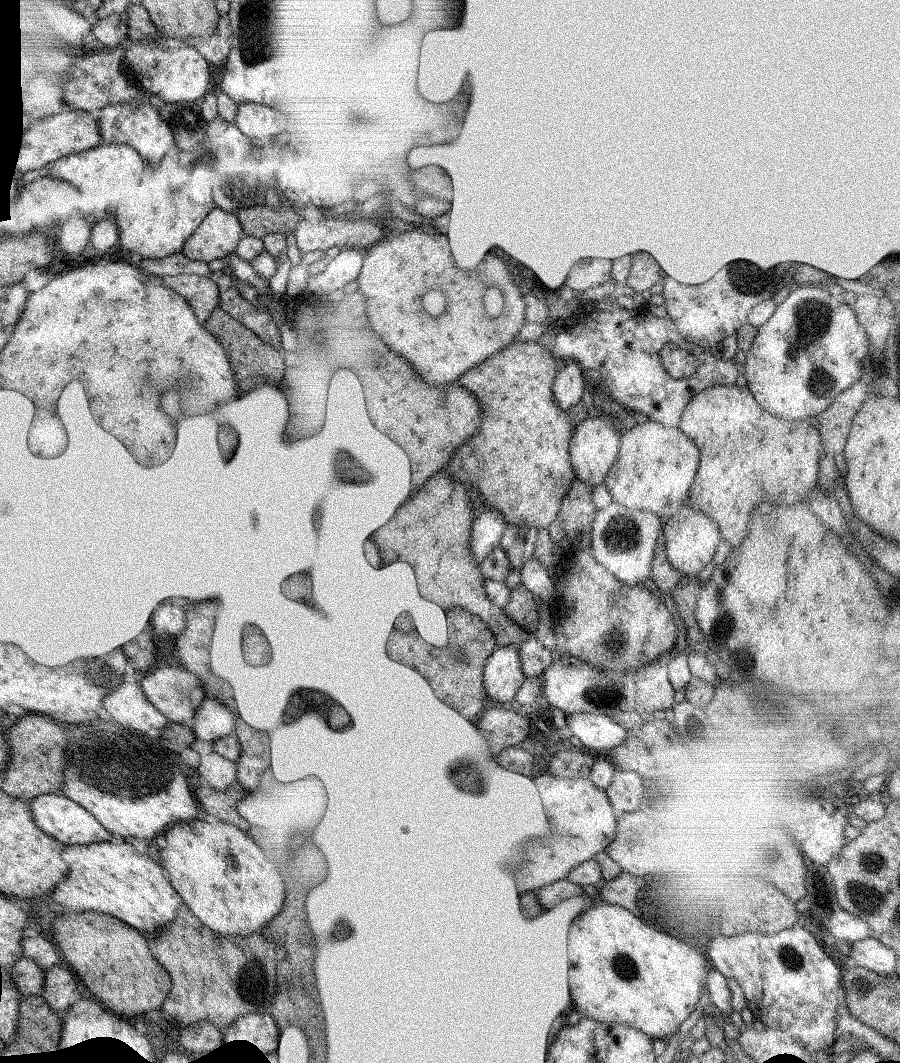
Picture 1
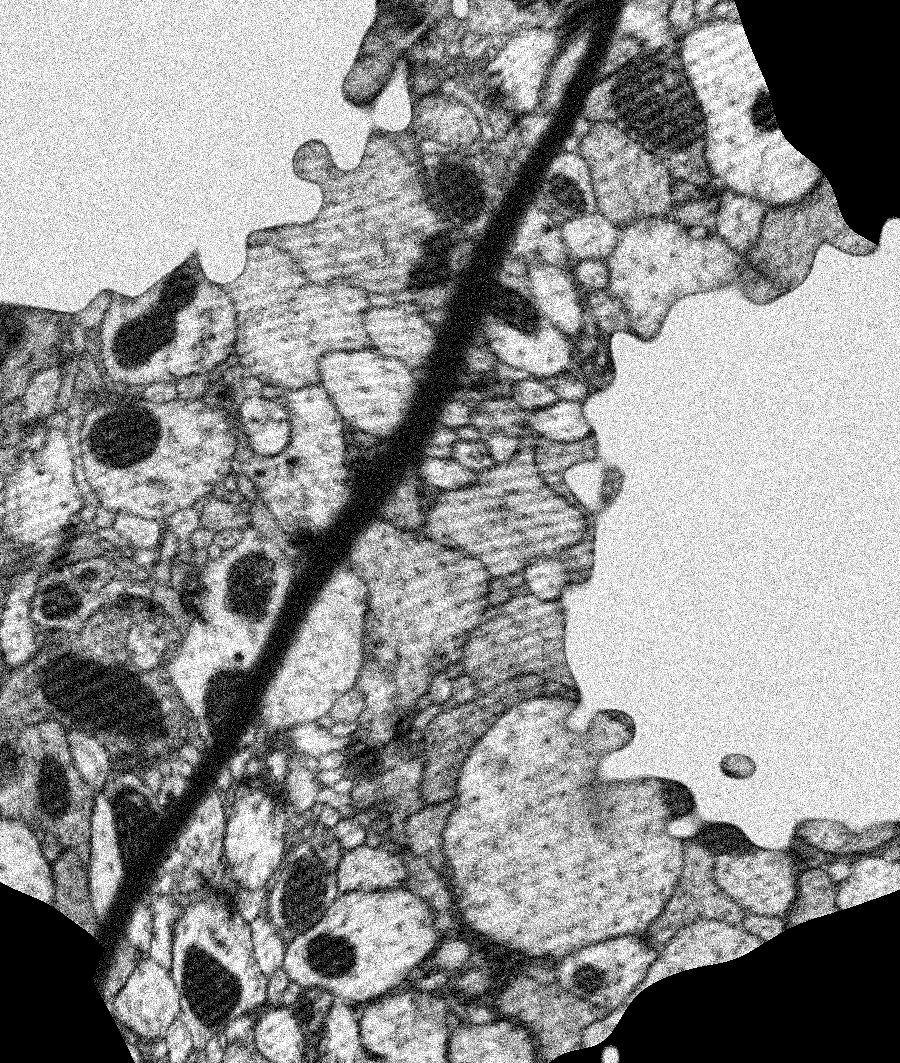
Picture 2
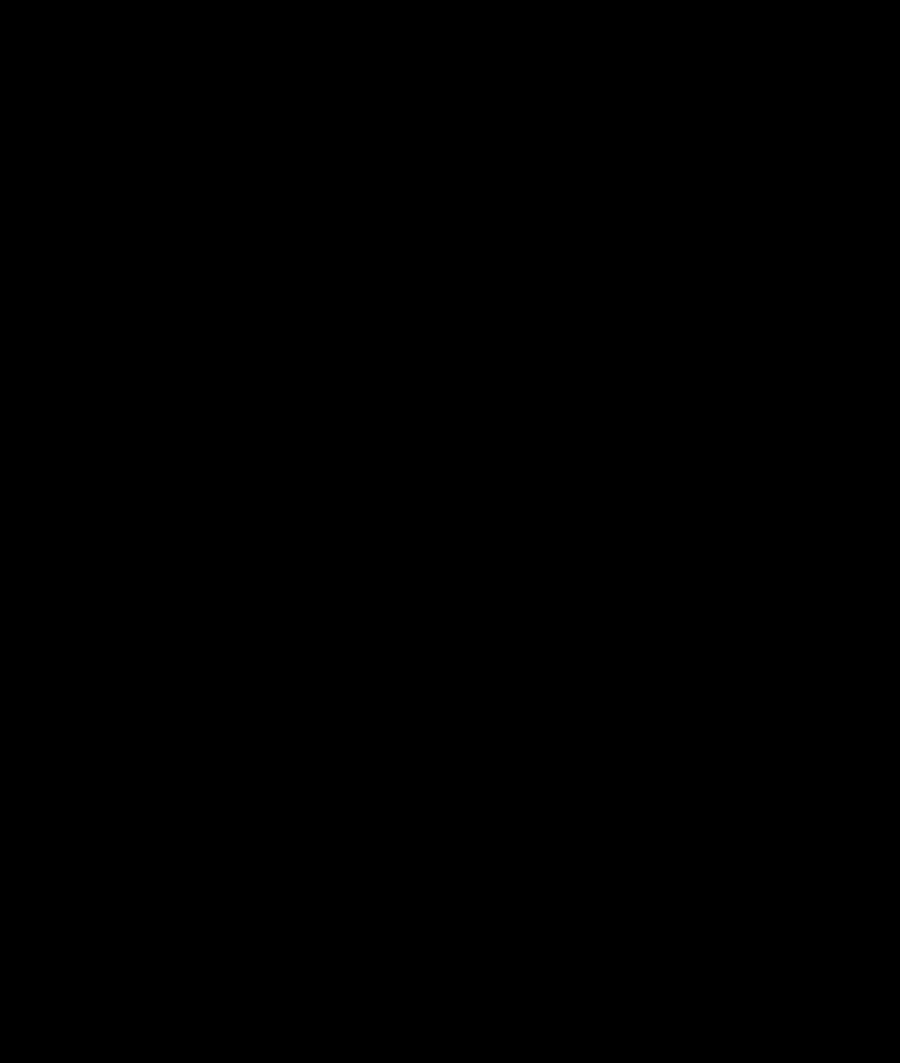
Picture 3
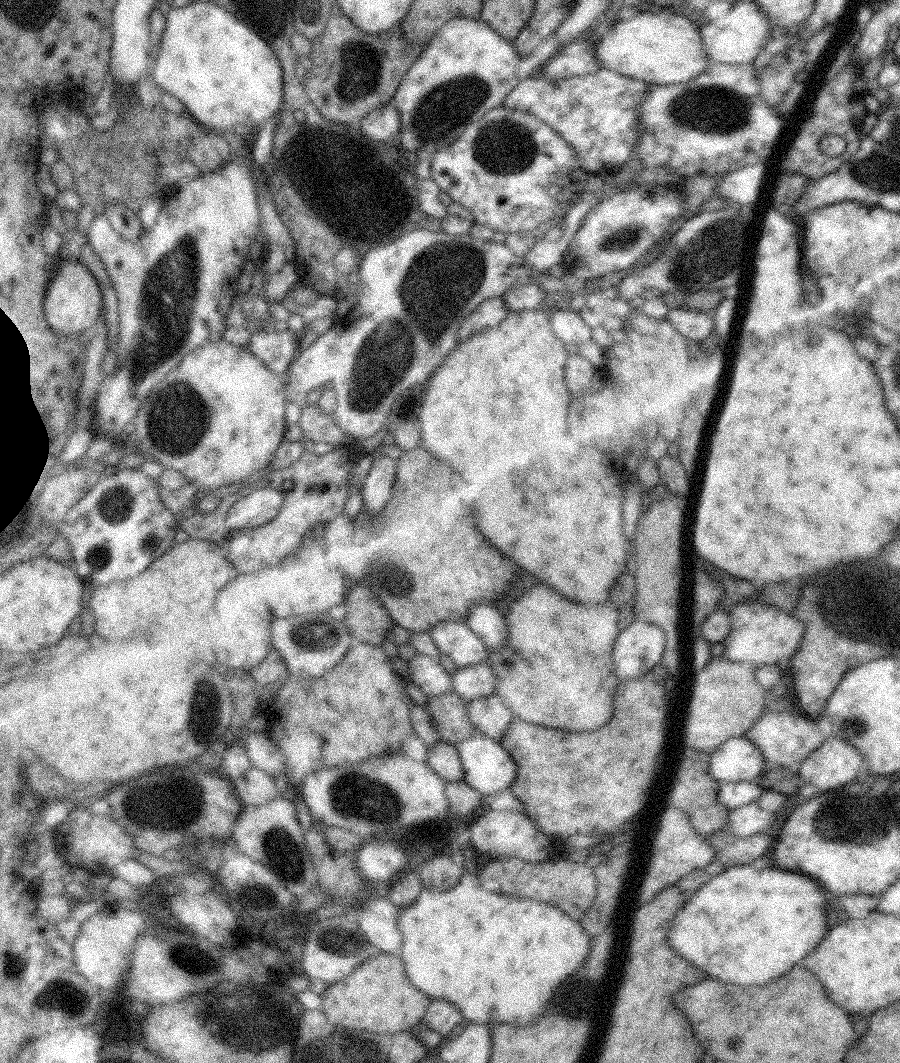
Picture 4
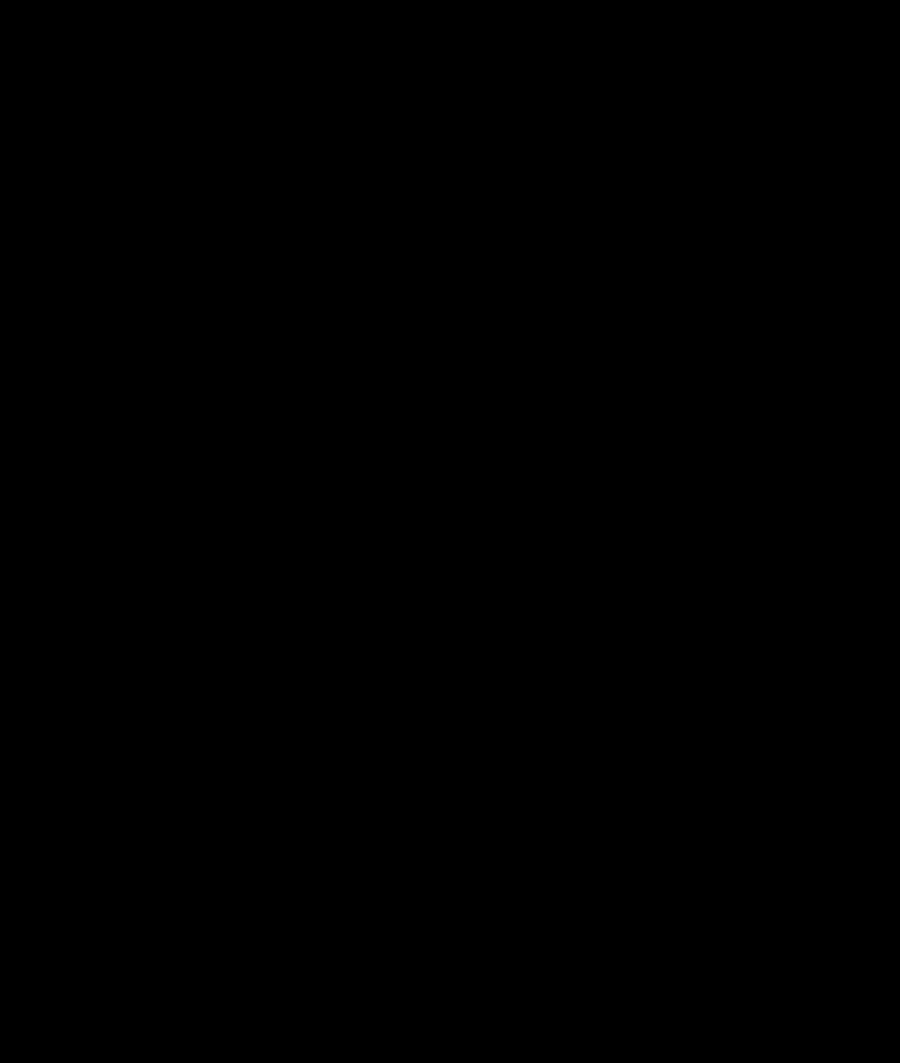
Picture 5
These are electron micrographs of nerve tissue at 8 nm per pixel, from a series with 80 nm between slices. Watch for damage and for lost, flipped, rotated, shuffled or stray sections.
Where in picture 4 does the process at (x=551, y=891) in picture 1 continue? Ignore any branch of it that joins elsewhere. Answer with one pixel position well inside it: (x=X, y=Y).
(x=473, y=1049)

